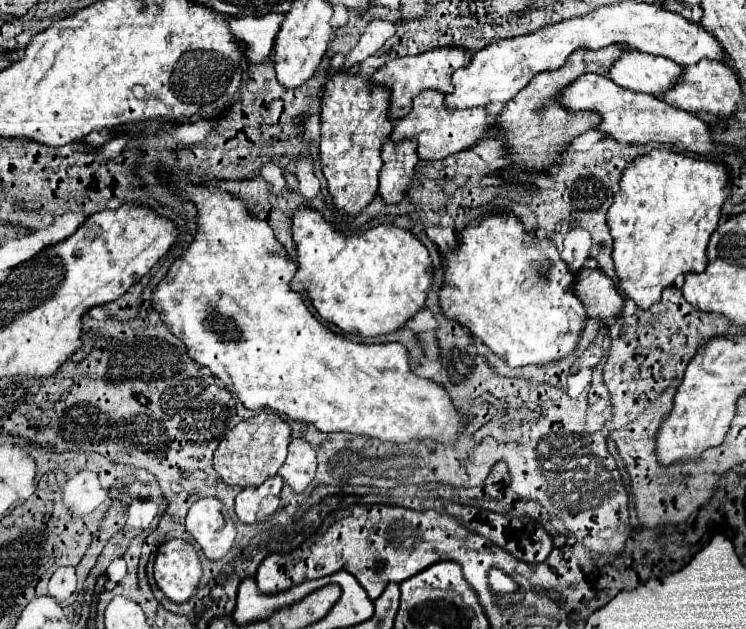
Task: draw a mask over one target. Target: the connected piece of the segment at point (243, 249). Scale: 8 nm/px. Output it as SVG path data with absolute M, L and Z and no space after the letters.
M176 179L174 187L180 191L184 201L192 201L198 209L198 231L194 241L188 245L188 249L172 263L168 275L156 285L156 289L150 295L150 303L152 307L160 313L160 319L164 321L164 325L186 345L188 355L208 367L212 371L214 377L224 381L224 387L236 395L246 409L272 409L284 417L290 417L294 421L306 421L306 423L314 423L320 431L324 433L336 433L336 431L346 431L346 433L354 433L354 435L368 435L380 441L392 441L392 443L406 443L412 439L436 439L440 443L450 443L452 439L458 437L460 429L464 427L464 419L460 417L460 413L456 411L456 407L452 405L448 393L444 391L444 387L440 387L438 383L430 381L430 379L420 379L410 371L410 363L408 363L408 351L400 345L400 343L354 343L350 339L344 339L342 335L326 329L304 305L302 295L294 293L290 289L290 279L296 273L296 263L288 257L286 249L278 243L278 239L274 237L272 229L268 227L268 223L264 223L262 219L256 219L248 213L246 205L234 197L228 191L216 189L216 187L204 187L204 185L192 185L188 179Z

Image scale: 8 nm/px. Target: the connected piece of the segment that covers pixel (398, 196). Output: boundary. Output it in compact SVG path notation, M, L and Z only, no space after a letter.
M392 139L384 141L382 147L382 169L380 169L380 195L384 203L398 203L404 199L404 191L408 189L414 165L418 163L416 143L392 143Z

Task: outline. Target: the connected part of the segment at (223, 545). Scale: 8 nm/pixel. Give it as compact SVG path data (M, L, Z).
M204 497L190 507L186 529L200 543L208 559L222 559L236 539L234 521L216 497Z

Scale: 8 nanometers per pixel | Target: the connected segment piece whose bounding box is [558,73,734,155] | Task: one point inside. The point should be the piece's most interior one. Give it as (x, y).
(630, 118)

